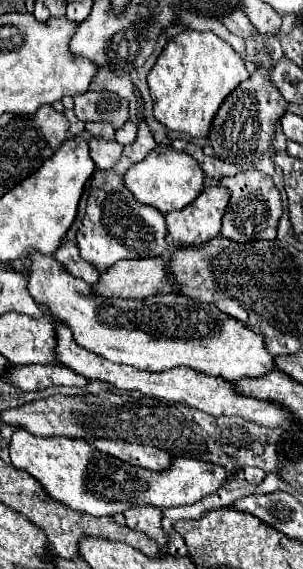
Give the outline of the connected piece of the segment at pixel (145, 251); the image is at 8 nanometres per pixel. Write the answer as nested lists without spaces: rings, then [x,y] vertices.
[[[142,123],[138,127],[136,141],[124,147],[120,161],[112,169],[108,171],[96,169],[96,173],[92,175],[92,191],[88,197],[88,207],[86,207],[82,227],[76,233],[76,245],[80,249],[80,257],[84,261],[90,261],[100,271],[106,271],[120,259],[158,257],[168,247],[164,215],[158,209],[152,209],[150,205],[136,201],[122,181],[130,165],[142,161],[154,147],[156,147],[156,141],[150,129],[146,127],[146,123]]]

